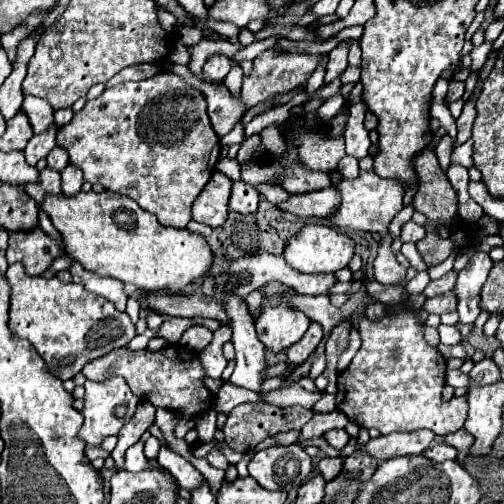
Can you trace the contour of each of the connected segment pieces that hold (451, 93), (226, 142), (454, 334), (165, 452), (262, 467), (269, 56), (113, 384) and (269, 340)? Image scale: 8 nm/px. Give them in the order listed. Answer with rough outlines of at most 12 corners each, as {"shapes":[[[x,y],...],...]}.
{"shapes":[[[449,81],[448,105],[462,98],[465,83]],[[238,122],[224,138],[222,146],[240,144],[244,128]],[[440,324],[440,342],[458,344],[460,332],[456,326]],[[160,448],[158,462],[184,490],[194,490],[204,476],[188,460]],[[298,444],[272,446],[248,472],[266,490],[290,492],[312,472]],[[274,52],[254,58],[242,100],[252,108],[304,86],[320,56]],[[120,376],[84,382],[80,438],[98,446],[140,400]],[[268,306],[256,322],[266,348],[298,342],[312,320],[292,306]]]}

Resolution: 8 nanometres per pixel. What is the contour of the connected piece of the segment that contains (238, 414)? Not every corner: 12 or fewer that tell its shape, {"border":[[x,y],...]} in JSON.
{"border":[[264,400],[236,406],[226,444],[248,452],[276,432],[300,430],[312,410]]}

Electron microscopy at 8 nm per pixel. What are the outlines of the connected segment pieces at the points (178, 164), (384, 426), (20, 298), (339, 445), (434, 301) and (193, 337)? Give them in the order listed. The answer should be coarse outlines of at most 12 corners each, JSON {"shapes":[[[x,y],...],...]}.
{"shapes":[[[166,72],[58,130],[86,182],[186,228],[220,160],[202,92]],[[408,304],[362,316],[338,410],[380,434],[464,426]],[[8,266],[10,330],[60,378],[126,346],[126,312]],[[345,429],[328,431],[323,438],[342,450],[350,436]],[[446,292],[424,302],[428,314],[454,312],[458,298]],[[190,326],[180,344],[200,352],[212,340],[204,326]]]}

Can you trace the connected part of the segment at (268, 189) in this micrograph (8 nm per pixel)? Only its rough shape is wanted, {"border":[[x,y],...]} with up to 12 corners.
{"border":[[259,184],[256,189],[274,205],[290,198],[279,186]]}

